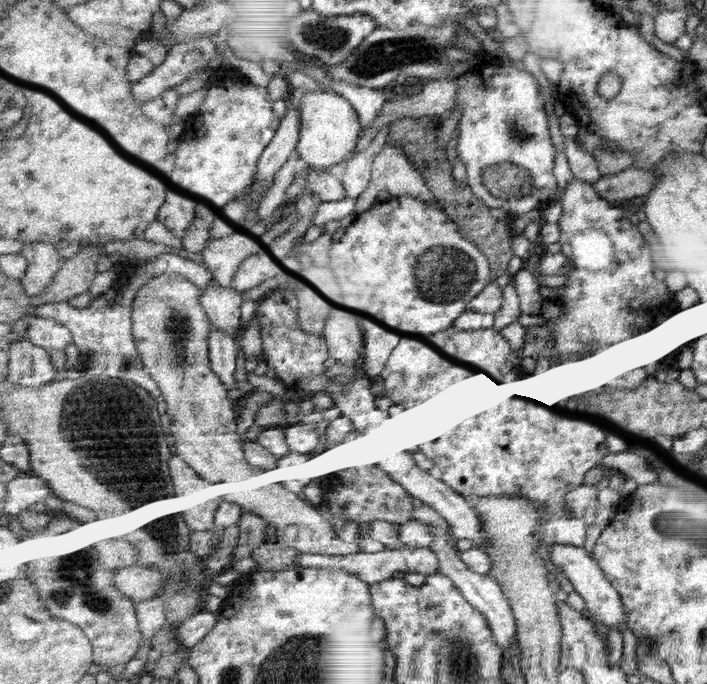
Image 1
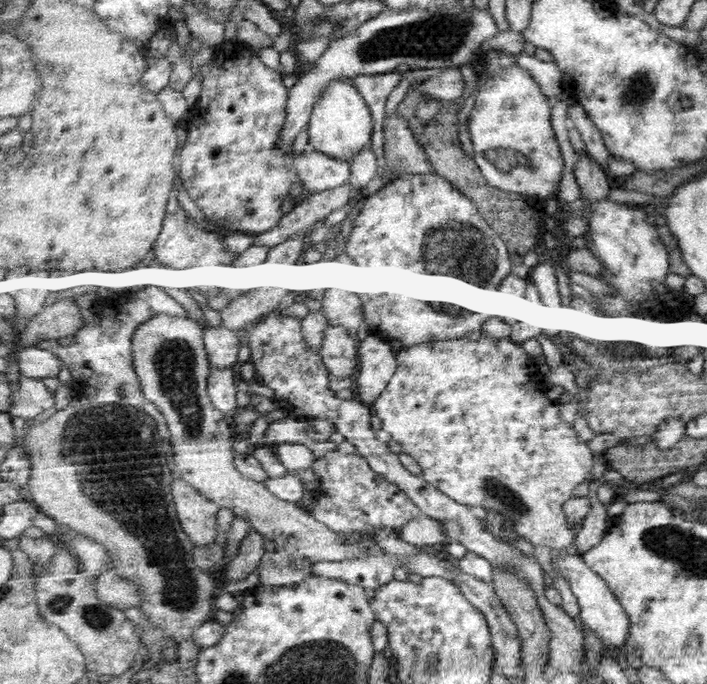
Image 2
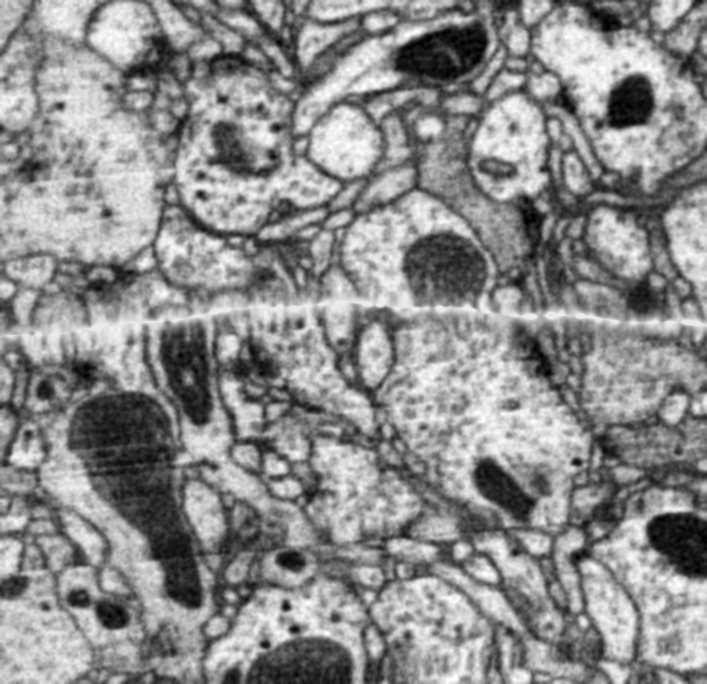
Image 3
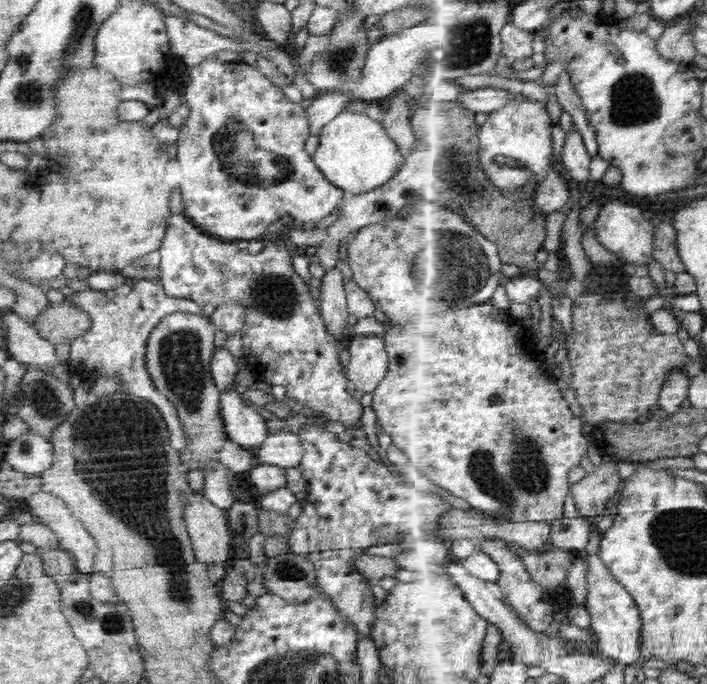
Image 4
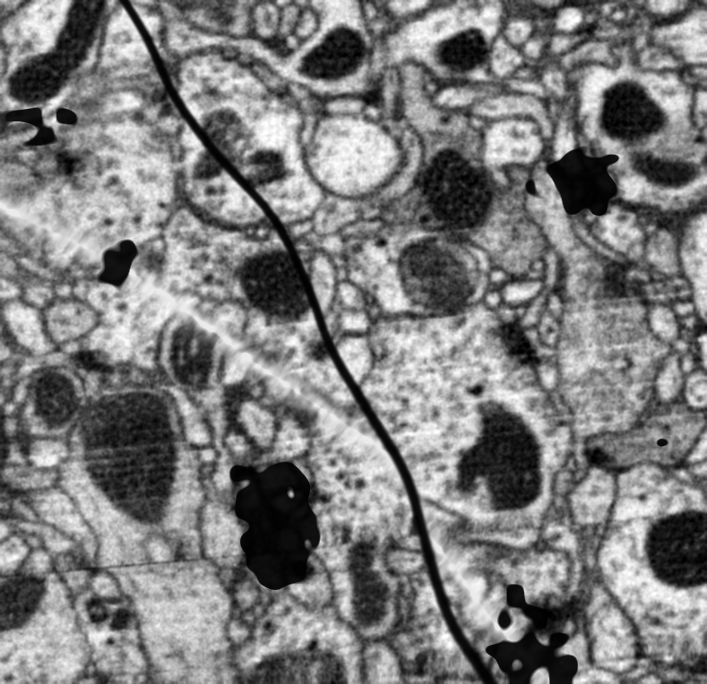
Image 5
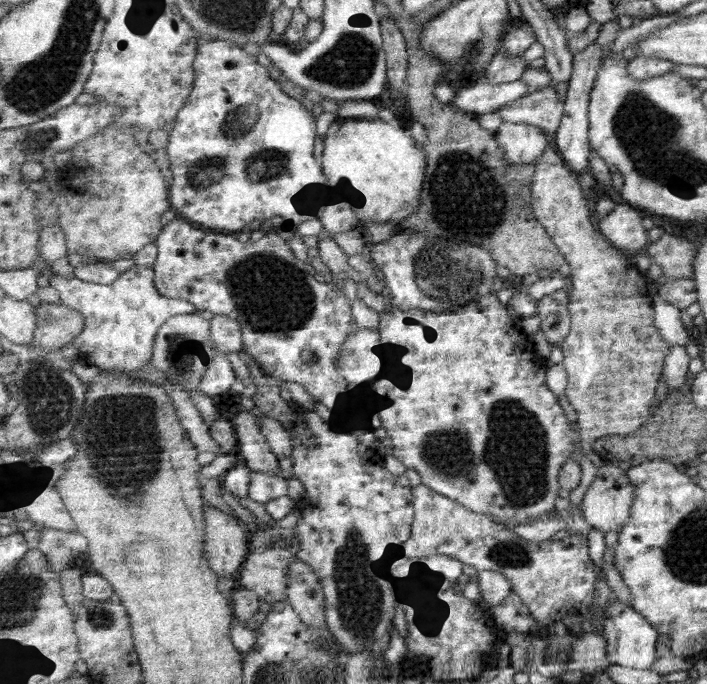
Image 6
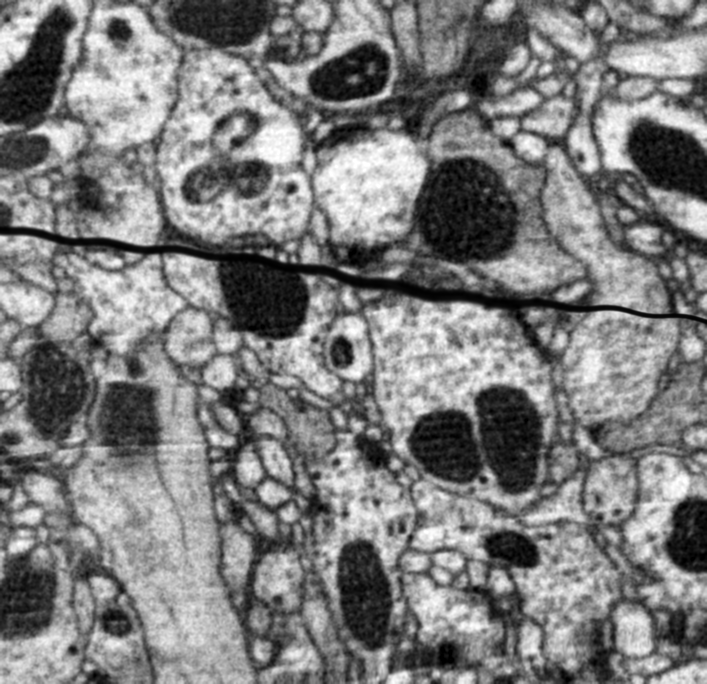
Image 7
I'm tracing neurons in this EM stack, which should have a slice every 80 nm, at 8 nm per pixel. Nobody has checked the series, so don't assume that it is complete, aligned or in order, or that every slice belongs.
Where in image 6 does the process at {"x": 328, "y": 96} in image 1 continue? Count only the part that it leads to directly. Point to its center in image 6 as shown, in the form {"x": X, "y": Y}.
{"x": 381, "y": 169}

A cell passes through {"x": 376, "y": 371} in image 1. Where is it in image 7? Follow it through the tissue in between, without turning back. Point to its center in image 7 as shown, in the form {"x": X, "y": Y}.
{"x": 350, "y": 351}

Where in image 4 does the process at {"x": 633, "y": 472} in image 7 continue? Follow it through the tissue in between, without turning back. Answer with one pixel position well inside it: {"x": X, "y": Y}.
{"x": 591, "y": 494}

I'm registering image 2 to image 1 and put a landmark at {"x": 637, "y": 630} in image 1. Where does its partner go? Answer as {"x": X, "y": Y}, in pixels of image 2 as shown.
{"x": 630, "y": 634}

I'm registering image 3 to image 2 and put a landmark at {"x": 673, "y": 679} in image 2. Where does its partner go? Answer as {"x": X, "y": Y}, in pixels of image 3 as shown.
{"x": 678, "y": 672}

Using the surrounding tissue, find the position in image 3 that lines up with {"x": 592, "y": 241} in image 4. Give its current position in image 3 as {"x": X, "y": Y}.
{"x": 588, "y": 247}

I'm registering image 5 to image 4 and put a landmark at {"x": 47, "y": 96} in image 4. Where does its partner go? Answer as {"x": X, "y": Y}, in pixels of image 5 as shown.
{"x": 51, "y": 84}

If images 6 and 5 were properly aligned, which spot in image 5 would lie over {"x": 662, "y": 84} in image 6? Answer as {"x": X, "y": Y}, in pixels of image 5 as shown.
{"x": 655, "y": 83}

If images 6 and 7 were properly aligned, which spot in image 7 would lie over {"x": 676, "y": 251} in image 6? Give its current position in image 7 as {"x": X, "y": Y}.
{"x": 702, "y": 263}

